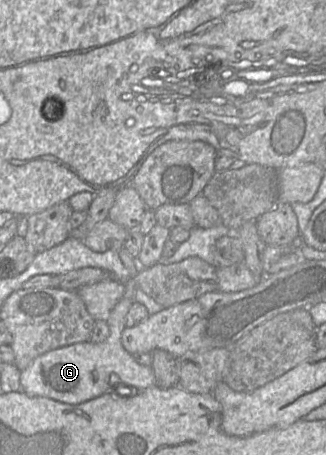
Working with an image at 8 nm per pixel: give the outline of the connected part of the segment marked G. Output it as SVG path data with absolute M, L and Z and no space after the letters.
M124 247L118 254L128 270L129 280L125 284L123 298L116 304L106 321L110 331L109 337L102 343L76 343L38 356L21 372L20 391L29 396L42 396L68 404L80 404L114 389L118 389L118 395L128 396L132 394L133 389L143 390L156 384L152 366L139 364L122 346L121 335L126 328L126 315L132 303L136 302L137 286L134 278L143 268L138 264L137 258L133 258Z

